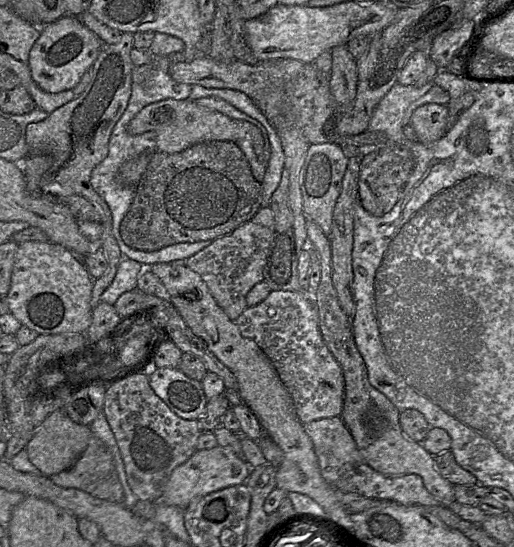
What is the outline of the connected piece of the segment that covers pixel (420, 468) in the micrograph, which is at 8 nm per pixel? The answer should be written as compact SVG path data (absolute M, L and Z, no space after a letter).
M307 219L306 231L308 243L318 252L321 262L321 281L314 293L319 315L319 329L331 354L340 364L344 375L344 401L340 415L350 431L355 444L365 462L375 471L392 476L416 474L422 478L426 490L443 506L448 507L453 501L454 485L446 480L437 470L434 456L417 442L408 439L400 425L400 411L368 380L366 364L359 353L352 330L352 320L340 306L337 291L333 284L332 249L329 238L313 221Z

